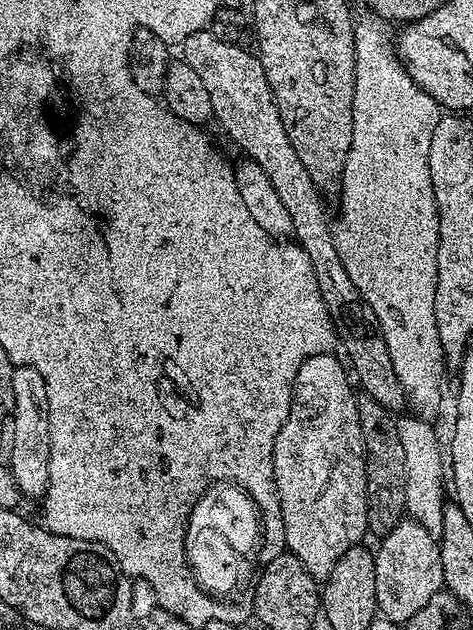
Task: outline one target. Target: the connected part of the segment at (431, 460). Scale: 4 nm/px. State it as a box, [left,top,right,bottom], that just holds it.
[397,416,448,536]

